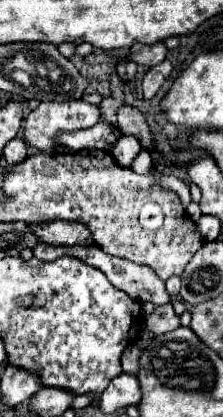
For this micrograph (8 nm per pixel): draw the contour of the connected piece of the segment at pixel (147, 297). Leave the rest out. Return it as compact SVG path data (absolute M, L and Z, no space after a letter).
M38 244L38 246L34 248L34 258L42 260L42 262L50 262L50 260L56 260L56 258L62 258L62 256L74 256L74 258L78 258L78 260L82 260L82 262L86 262L86 264L98 268L98 270L102 270L102 272L108 276L108 280L110 280L116 288L124 290L124 292L126 292L130 298L134 298L136 302L152 302L152 304L156 304L156 306L170 304L170 302L172 302L172 296L166 292L164 282L152 272L152 268L148 268L148 266L138 266L138 264L134 264L134 262L126 262L126 260L122 260L122 258L110 256L110 254L102 252L98 246L90 246L90 248L74 246L74 248L70 248L70 246Z

